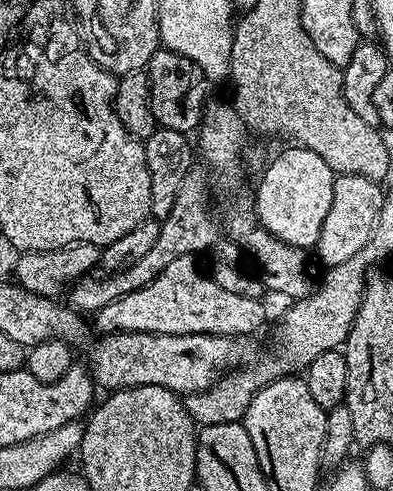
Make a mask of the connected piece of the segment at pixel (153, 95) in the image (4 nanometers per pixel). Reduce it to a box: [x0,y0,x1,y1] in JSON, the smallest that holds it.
[145,48,212,135]

